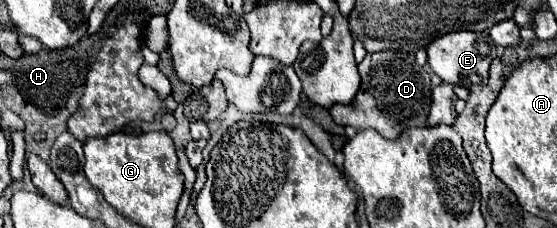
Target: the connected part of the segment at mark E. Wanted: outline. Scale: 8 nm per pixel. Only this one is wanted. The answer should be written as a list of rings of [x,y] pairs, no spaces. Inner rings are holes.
[[[449,32],[447,36],[441,36],[437,40],[433,40],[427,46],[427,54],[429,54],[429,66],[431,70],[447,84],[463,84],[467,90],[473,88],[481,88],[489,76],[489,64],[491,60],[497,56],[495,54],[495,44],[493,38],[489,36],[489,32]]]

